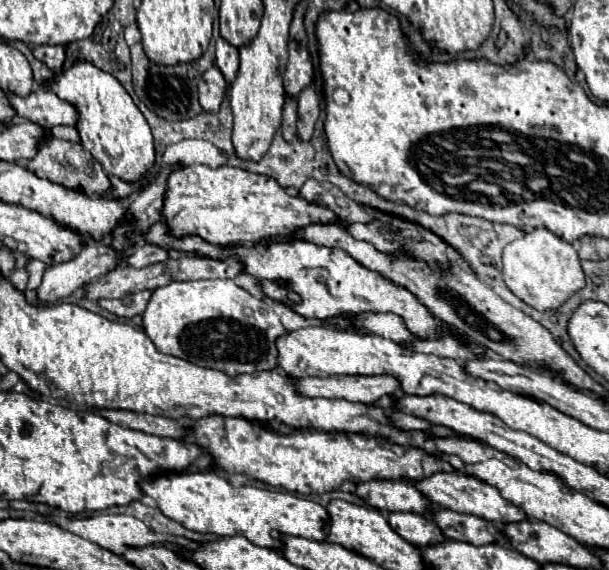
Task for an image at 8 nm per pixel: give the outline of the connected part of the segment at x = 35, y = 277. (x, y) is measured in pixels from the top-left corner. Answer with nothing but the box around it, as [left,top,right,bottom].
[27,260,47,290]

